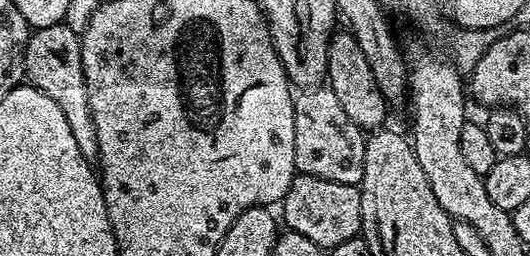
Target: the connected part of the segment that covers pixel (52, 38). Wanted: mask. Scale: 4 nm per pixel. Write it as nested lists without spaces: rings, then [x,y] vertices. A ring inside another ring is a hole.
[[[70,23],[54,24],[34,29],[28,35],[23,59],[23,74],[26,83],[41,90],[41,94],[49,94],[53,102],[57,102],[61,114],[69,122],[69,130],[81,146],[81,154],[92,162],[98,161],[97,126],[93,124],[93,114],[89,110],[89,90],[85,86],[85,70],[81,62],[81,36],[70,28]]]

